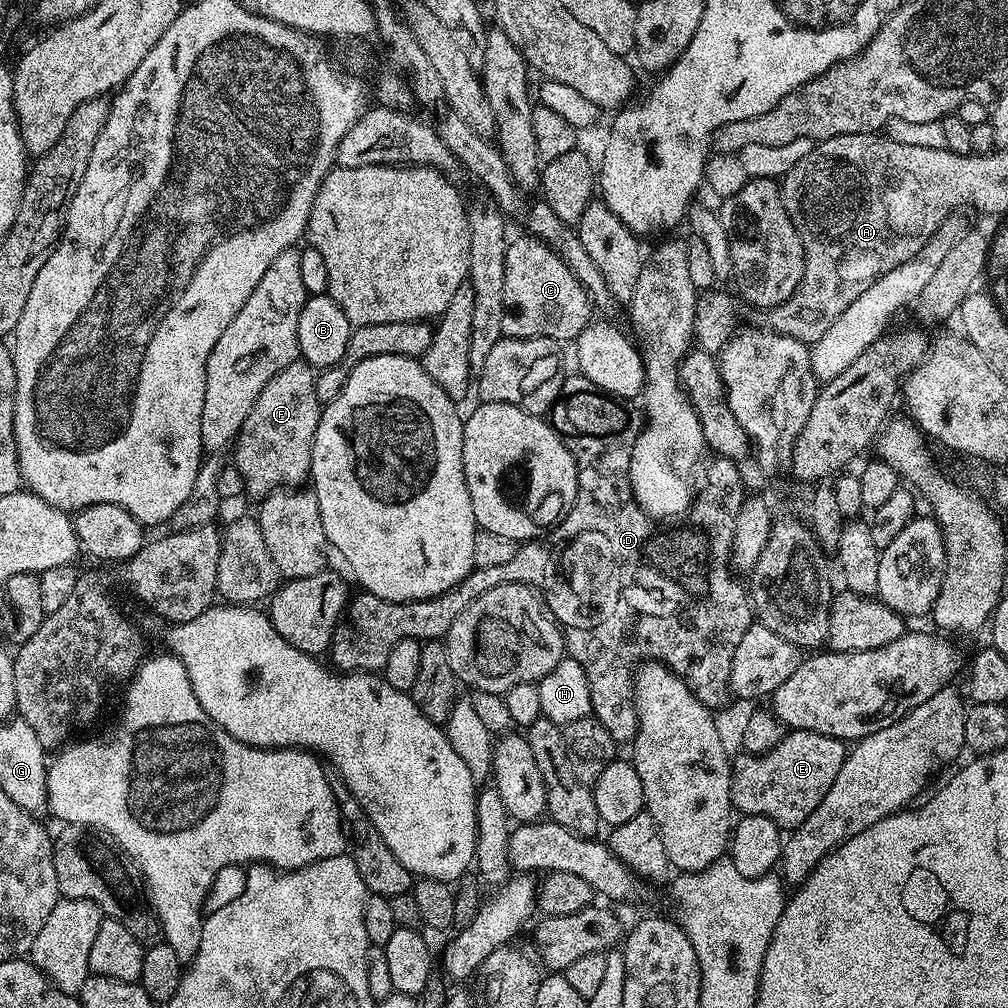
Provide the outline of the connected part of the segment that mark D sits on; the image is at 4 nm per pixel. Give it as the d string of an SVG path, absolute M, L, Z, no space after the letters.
M572 374L565 375L564 384L560 388L560 397L552 404L550 423L552 429L559 434L564 445L568 447L570 454L574 458L578 486L576 487L575 502L564 514L560 523L555 525L546 535L521 543L516 549L514 558L510 558L510 562L506 562L502 566L475 567L466 579L458 582L456 588L451 588L449 592L443 592L434 598L390 602L389 600L378 598L369 592L363 590L357 591L357 596L355 593L349 599L344 610L344 615L341 616L335 630L332 631L332 643L330 645L330 657L332 656L332 661L330 661L331 667L341 674L345 672L379 673L386 666L386 658L390 658L390 650L398 642L413 638L423 638L425 641L430 641L447 637L450 626L454 626L454 618L458 614L462 614L462 610L466 610L466 606L470 606L470 602L474 602L474 598L486 594L486 590L490 590L499 584L526 584L542 593L543 603L546 605L549 613L555 616L557 624L564 629L564 643L567 655L571 659L578 661L582 666L582 670L586 670L586 682L590 682L592 716L608 731L610 738L615 740L617 745L627 745L636 736L637 718L635 698L633 696L633 679L641 662L660 661L661 664L672 669L688 684L690 691L697 696L701 703L711 710L719 710L728 704L730 700L734 654L738 650L738 642L742 642L742 634L746 634L746 630L752 627L754 623L752 597L749 589L746 587L745 581L743 584L738 577L732 576L736 574L734 574L734 569L731 565L734 526L746 499L744 476L740 473L741 465L735 460L727 460L725 456L716 456L713 459L713 464L710 465L711 463L709 463L707 465L707 468L709 467L708 488L702 489L701 492L699 489L698 495L693 499L692 507L686 513L686 519L680 522L685 522L685 524L680 524L677 528L668 528L663 532L662 529L656 528L660 527L657 521L641 510L640 503L634 498L632 487L630 486L628 471L630 470L630 458L632 457L632 443L638 438L642 427L642 412L639 407L631 408L628 404L631 403L627 399L612 396L606 390L594 386L594 382L590 382L590 378L579 374L573 374L573 376Z

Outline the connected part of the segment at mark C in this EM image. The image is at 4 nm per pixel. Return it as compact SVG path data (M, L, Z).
M515 237L509 243L503 273L503 337L549 337L557 342L570 342L591 321L592 303L588 292L577 282L569 267L536 237Z

